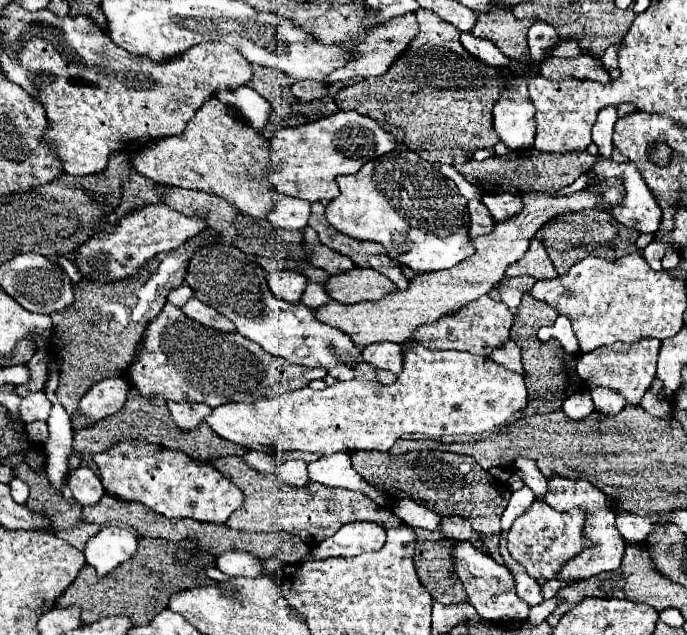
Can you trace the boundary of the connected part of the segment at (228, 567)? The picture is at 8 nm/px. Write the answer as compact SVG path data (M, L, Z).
M231 551L217 557L217 569L229 577L243 575L243 577L257 577L261 573L261 559L253 557L245 551Z

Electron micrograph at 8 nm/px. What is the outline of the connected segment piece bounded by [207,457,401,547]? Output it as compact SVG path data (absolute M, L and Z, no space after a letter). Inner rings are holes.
M241 457L209 459L207 465L213 465L217 471L221 471L227 479L231 479L243 491L243 505L227 520L227 525L231 529L285 531L289 535L299 537L309 547L313 547L325 541L327 537L331 537L333 533L337 533L337 529L349 521L373 521L373 523L381 523L385 529L401 527L399 517L391 509L375 505L363 493L335 489L315 481L309 481L305 487L291 487L285 483L279 483L277 477L269 477L267 473L259 473L251 469Z

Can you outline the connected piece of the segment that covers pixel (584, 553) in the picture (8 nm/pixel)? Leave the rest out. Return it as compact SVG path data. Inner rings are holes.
M551 477L549 479L549 489L543 501L553 507L555 511L571 511L571 509L581 509L585 513L585 523L583 523L583 537L587 541L587 547L581 549L573 559L569 559L557 573L557 579L563 583L587 579L591 575L603 573L603 571L613 571L621 565L623 553L625 553L625 539L621 533L617 533L615 527L615 511L609 507L607 497L589 481L573 481L565 477Z

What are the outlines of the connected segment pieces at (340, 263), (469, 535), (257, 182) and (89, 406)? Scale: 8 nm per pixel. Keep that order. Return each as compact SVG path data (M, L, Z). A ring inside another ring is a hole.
M305 227L303 229L303 247L305 247L305 253L309 255L309 263L315 265L315 267L321 267L325 269L329 275L333 273L345 273L349 269L353 269L353 261L329 247L325 247L321 241L319 241L319 235L315 229L311 227Z
M460 516L442 517L443 532L454 541L471 541L477 549L483 549L477 531L471 529L466 519Z
M217 97L197 109L181 135L155 139L155 143L131 155L129 161L137 173L159 185L213 193L255 219L267 219L267 213L281 197L269 179L271 143L253 127L229 117Z
M103 379L93 385L87 395L81 399L77 413L87 413L89 421L95 423L107 415L117 413L129 395L129 381L127 379Z

